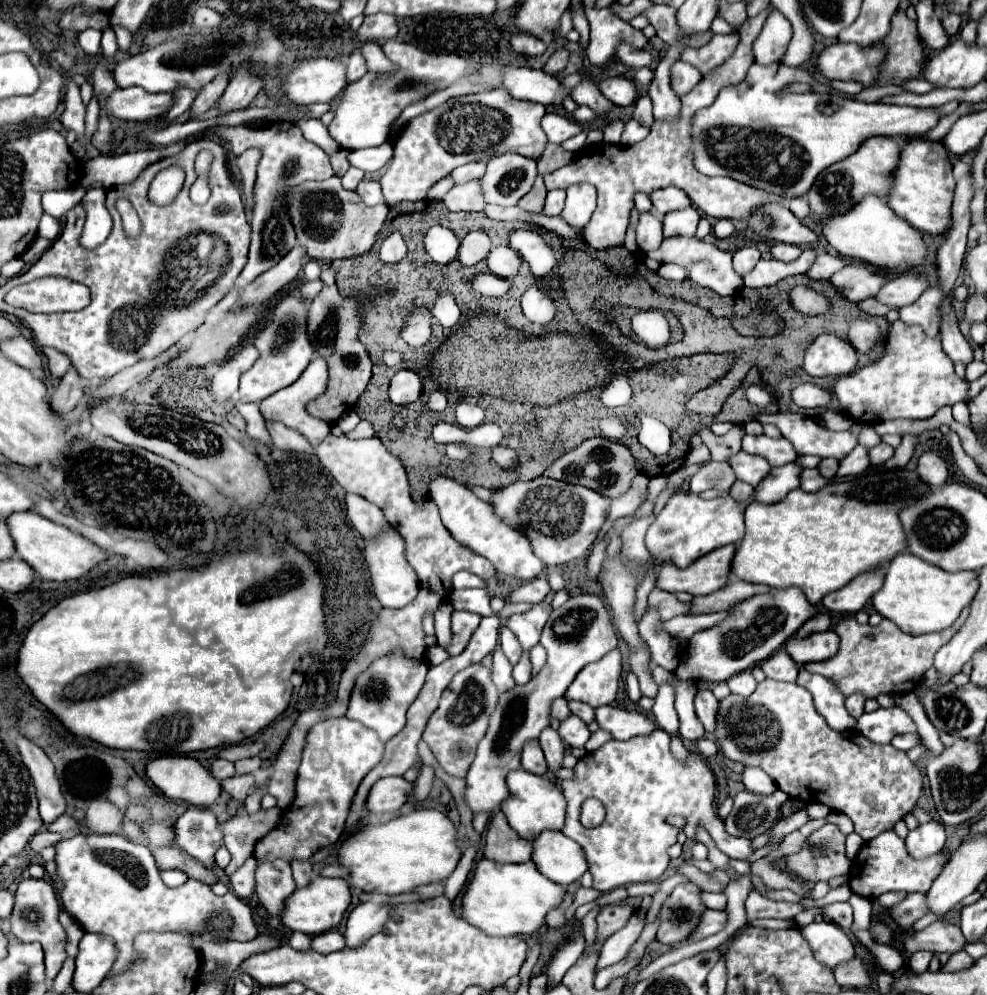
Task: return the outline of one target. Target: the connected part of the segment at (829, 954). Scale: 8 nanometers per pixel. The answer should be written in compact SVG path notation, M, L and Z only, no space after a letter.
M812 922L808 926L800 926L800 932L804 932L814 958L832 970L856 956L854 944L846 936L846 932L832 922Z

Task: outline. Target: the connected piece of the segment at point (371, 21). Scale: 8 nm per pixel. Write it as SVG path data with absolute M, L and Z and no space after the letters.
M374 14L374 16L364 16L364 24L358 30L358 40L388 40L398 34L398 24L392 14Z

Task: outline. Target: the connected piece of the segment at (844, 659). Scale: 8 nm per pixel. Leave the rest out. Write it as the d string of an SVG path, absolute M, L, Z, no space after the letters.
M964 608L964 612L958 616L952 628L946 628L944 632L932 632L932 634L920 634L920 636L908 636L886 618L878 626L858 624L854 618L840 618L834 626L834 632L840 636L838 652L824 662L804 664L804 668L808 672L820 674L832 680L844 696L850 696L852 692L862 692L866 694L866 698L876 698L880 692L898 694L898 688L902 684L908 684L908 682L918 684L922 680L924 672L934 664L934 654L960 630L966 618L968 618L968 608Z

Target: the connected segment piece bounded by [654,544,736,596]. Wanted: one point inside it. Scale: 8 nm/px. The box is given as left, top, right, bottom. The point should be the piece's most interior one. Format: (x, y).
(703, 576)

